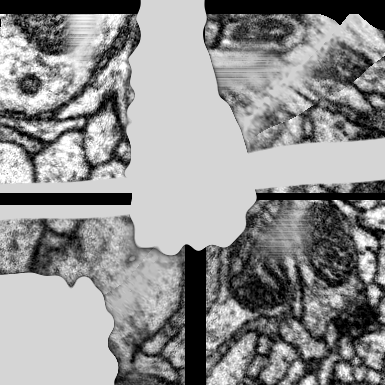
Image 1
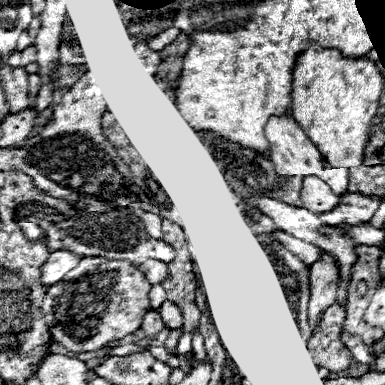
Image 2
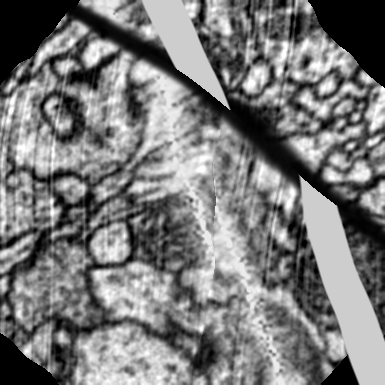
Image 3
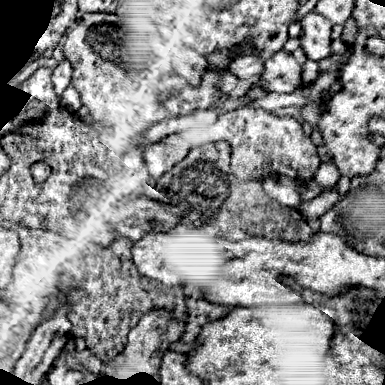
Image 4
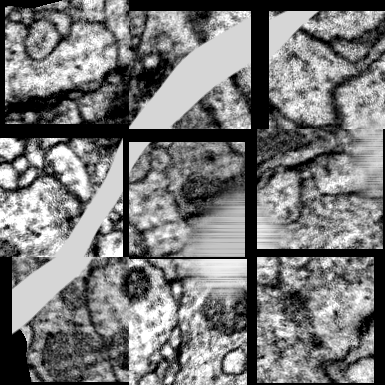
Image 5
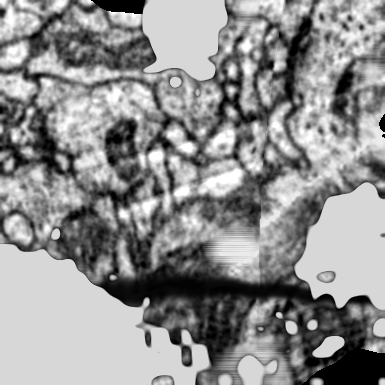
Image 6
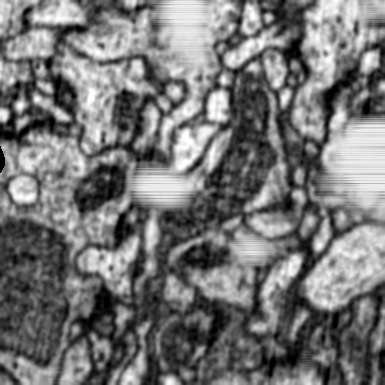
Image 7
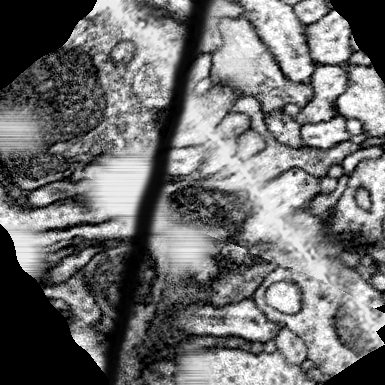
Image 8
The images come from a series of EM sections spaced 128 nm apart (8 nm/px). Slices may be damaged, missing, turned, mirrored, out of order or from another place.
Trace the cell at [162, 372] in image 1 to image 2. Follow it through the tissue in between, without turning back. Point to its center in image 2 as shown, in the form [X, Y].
[159, 42]

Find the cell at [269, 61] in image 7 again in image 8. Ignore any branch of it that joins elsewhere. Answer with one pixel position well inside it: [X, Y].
[294, 189]

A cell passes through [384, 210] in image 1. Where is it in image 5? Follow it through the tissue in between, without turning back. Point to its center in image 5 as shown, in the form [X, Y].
[112, 249]

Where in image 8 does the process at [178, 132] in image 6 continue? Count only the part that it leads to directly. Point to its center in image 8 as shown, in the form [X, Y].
[202, 214]

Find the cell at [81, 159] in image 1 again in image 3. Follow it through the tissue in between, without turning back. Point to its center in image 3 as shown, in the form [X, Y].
[136, 291]

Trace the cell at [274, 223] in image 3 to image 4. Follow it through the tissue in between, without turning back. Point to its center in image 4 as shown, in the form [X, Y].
[286, 191]

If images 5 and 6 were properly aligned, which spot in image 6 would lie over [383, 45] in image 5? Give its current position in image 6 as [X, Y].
[309, 366]

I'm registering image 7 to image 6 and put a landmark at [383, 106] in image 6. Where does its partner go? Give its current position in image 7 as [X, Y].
[384, 102]

